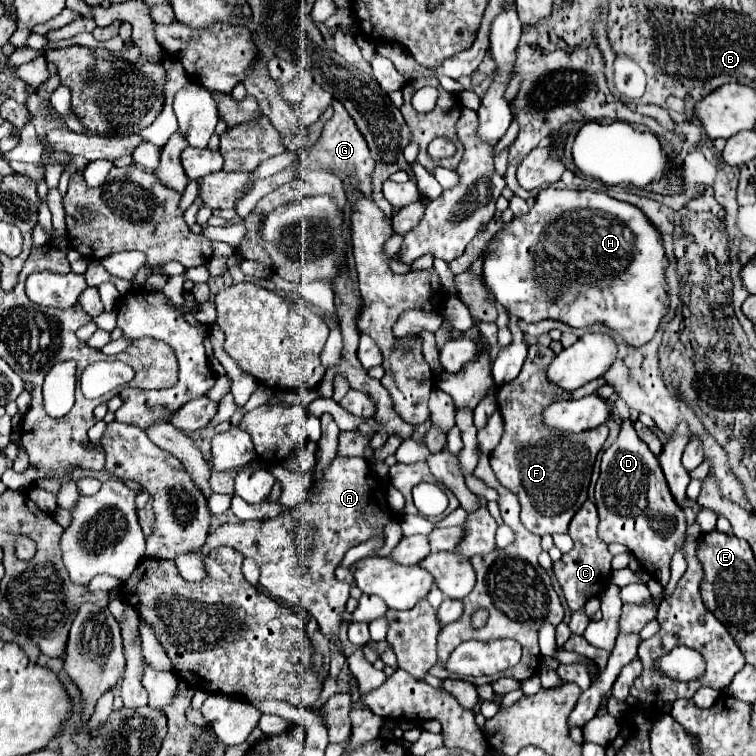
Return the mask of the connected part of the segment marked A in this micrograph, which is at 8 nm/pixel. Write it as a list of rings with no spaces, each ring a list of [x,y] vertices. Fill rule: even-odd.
[[[334,458],[330,468],[326,468],[324,472],[324,480],[316,484],[312,492],[308,492],[308,498],[298,508],[272,520],[222,524],[220,528],[210,532],[206,544],[198,552],[176,556],[176,564],[186,580],[198,582],[202,580],[202,576],[206,576],[202,558],[216,546],[230,546],[242,556],[256,560],[256,564],[260,566],[260,586],[264,586],[274,598],[308,611],[318,620],[322,634],[332,640],[332,636],[338,634],[338,628],[342,624],[340,614],[346,608],[346,600],[350,598],[350,584],[340,582],[334,576],[334,570],[352,546],[358,546],[360,542],[366,542],[374,536],[384,539],[383,528],[391,521],[393,516],[386,495],[375,480],[368,460]],[[296,518],[306,518],[318,528],[316,550],[310,558],[300,558],[296,552],[292,530]]]

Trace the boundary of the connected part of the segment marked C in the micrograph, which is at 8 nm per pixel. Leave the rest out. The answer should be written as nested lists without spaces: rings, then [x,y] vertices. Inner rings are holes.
[[[586,500],[570,522],[570,536],[574,540],[574,548],[568,554],[562,554],[558,562],[554,562],[554,572],[564,590],[570,610],[580,610],[588,598],[600,594],[600,590],[606,588],[606,584],[610,582],[612,554],[608,552],[608,546],[598,538],[596,528],[598,528],[596,506],[590,500]]]

